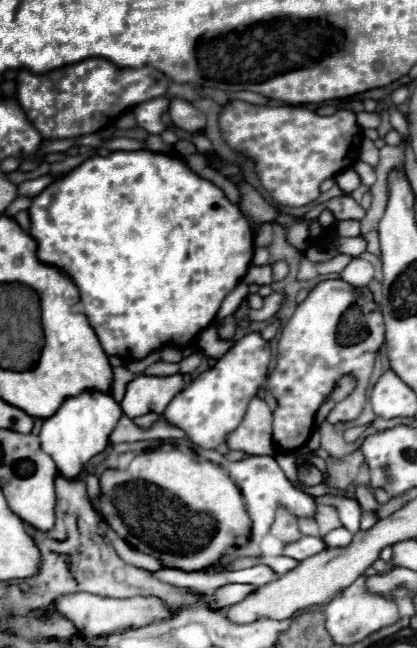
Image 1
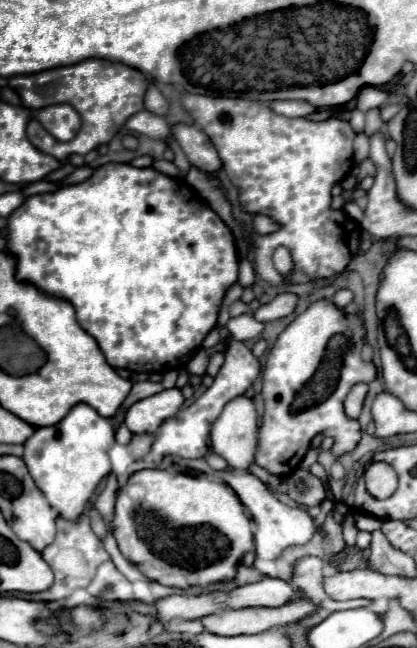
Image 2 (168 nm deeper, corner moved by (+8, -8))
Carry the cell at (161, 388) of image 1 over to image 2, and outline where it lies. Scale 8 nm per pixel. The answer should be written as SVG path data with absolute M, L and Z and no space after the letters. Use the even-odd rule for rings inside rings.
M178 388L162 390L156 396L136 402L126 414L126 426L132 434L154 434L160 424L180 410L184 396Z

